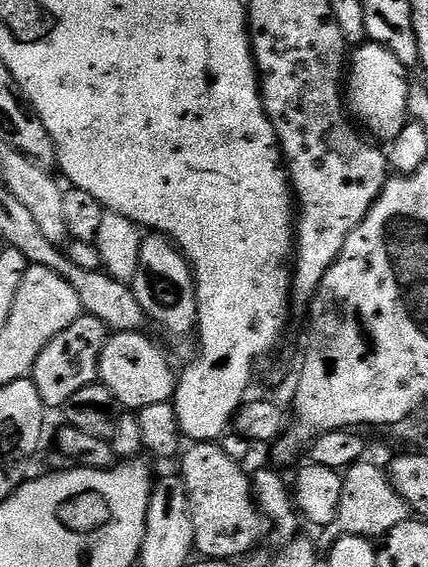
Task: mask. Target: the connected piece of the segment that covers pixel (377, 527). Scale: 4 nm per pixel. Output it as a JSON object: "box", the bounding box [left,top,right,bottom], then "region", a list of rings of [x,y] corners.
{"box":[321,461,412,545],"region":[[[359,461],[347,467],[342,480],[340,509],[336,517],[321,532],[326,545],[333,545],[344,535],[359,535],[371,541],[381,540],[396,525],[404,525],[412,517],[408,501],[390,484],[389,474],[374,463]]]}

